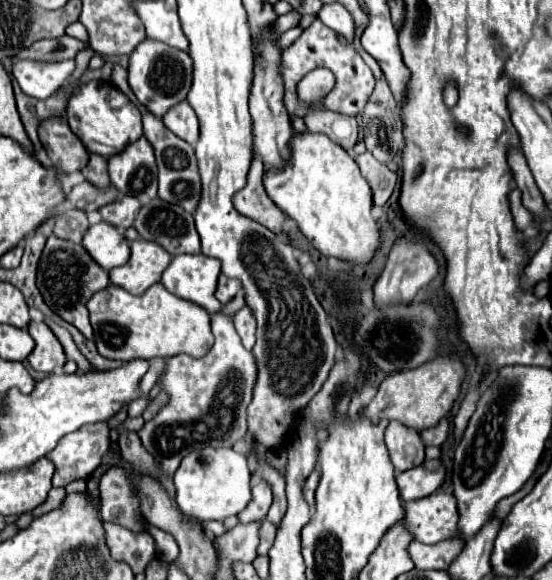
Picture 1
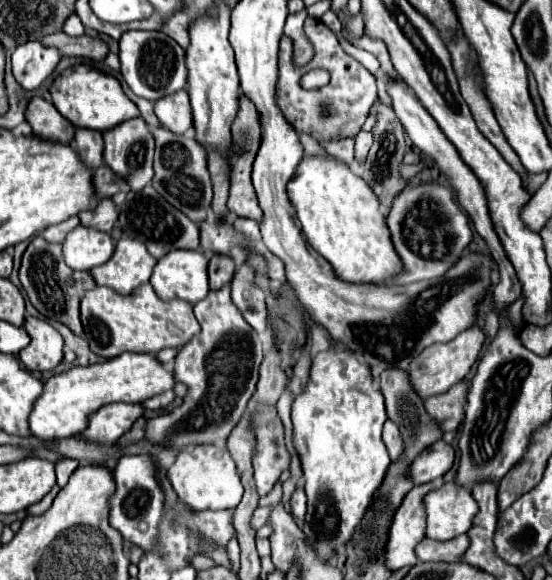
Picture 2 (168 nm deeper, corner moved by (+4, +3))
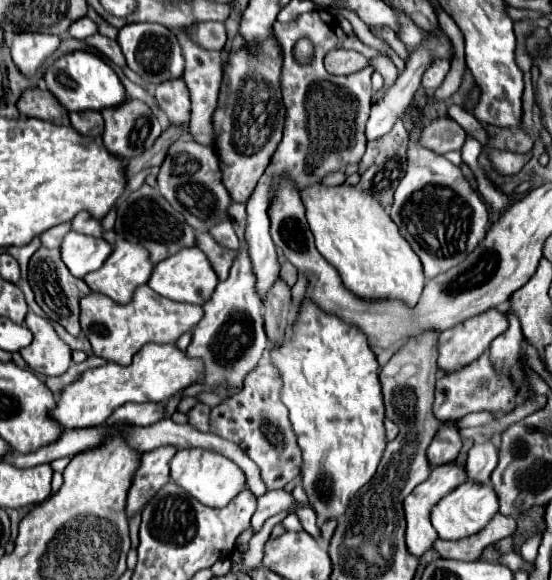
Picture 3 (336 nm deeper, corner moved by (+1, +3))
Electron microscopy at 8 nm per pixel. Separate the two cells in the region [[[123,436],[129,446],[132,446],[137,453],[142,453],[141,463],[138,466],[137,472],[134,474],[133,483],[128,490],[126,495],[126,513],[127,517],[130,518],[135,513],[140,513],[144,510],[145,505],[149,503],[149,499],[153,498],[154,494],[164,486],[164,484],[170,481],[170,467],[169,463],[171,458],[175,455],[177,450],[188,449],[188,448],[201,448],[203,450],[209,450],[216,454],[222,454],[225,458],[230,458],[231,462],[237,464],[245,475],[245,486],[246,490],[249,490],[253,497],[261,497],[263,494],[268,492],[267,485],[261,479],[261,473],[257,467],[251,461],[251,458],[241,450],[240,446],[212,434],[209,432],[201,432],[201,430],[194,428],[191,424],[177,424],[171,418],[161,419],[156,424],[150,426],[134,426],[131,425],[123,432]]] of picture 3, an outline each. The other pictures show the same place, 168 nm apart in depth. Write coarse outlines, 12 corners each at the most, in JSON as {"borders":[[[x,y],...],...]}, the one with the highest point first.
{"borders":[[[165,418],[123,432],[129,446],[145,453],[171,445],[201,448],[230,458],[243,471],[253,497],[268,492],[261,473],[241,447]],[[166,445],[142,453],[126,495],[128,518],[170,481],[177,450]]]}

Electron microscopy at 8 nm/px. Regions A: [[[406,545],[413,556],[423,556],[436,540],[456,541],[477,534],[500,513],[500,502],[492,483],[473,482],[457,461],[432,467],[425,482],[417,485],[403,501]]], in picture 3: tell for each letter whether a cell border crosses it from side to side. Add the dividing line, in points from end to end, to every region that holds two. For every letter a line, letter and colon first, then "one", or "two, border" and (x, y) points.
A: two, border (469, 479), (452, 489), (431, 509), (429, 515), (430, 524), (439, 538)

